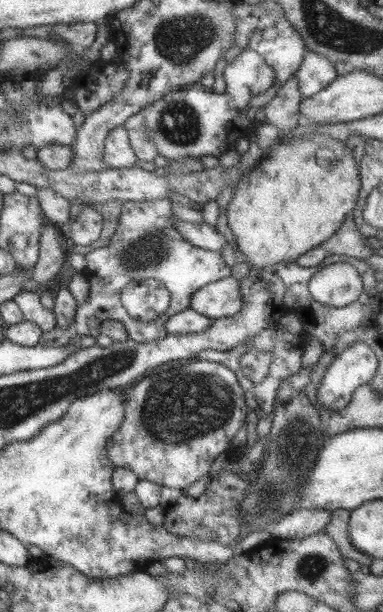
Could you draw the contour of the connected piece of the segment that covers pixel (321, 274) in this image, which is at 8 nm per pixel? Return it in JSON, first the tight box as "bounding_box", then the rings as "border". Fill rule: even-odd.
{"bounding_box":[310,262,364,308],"border":[[[346,262],[332,263],[318,269],[310,278],[310,295],[318,302],[340,308],[354,303],[364,291],[362,276]]]}

